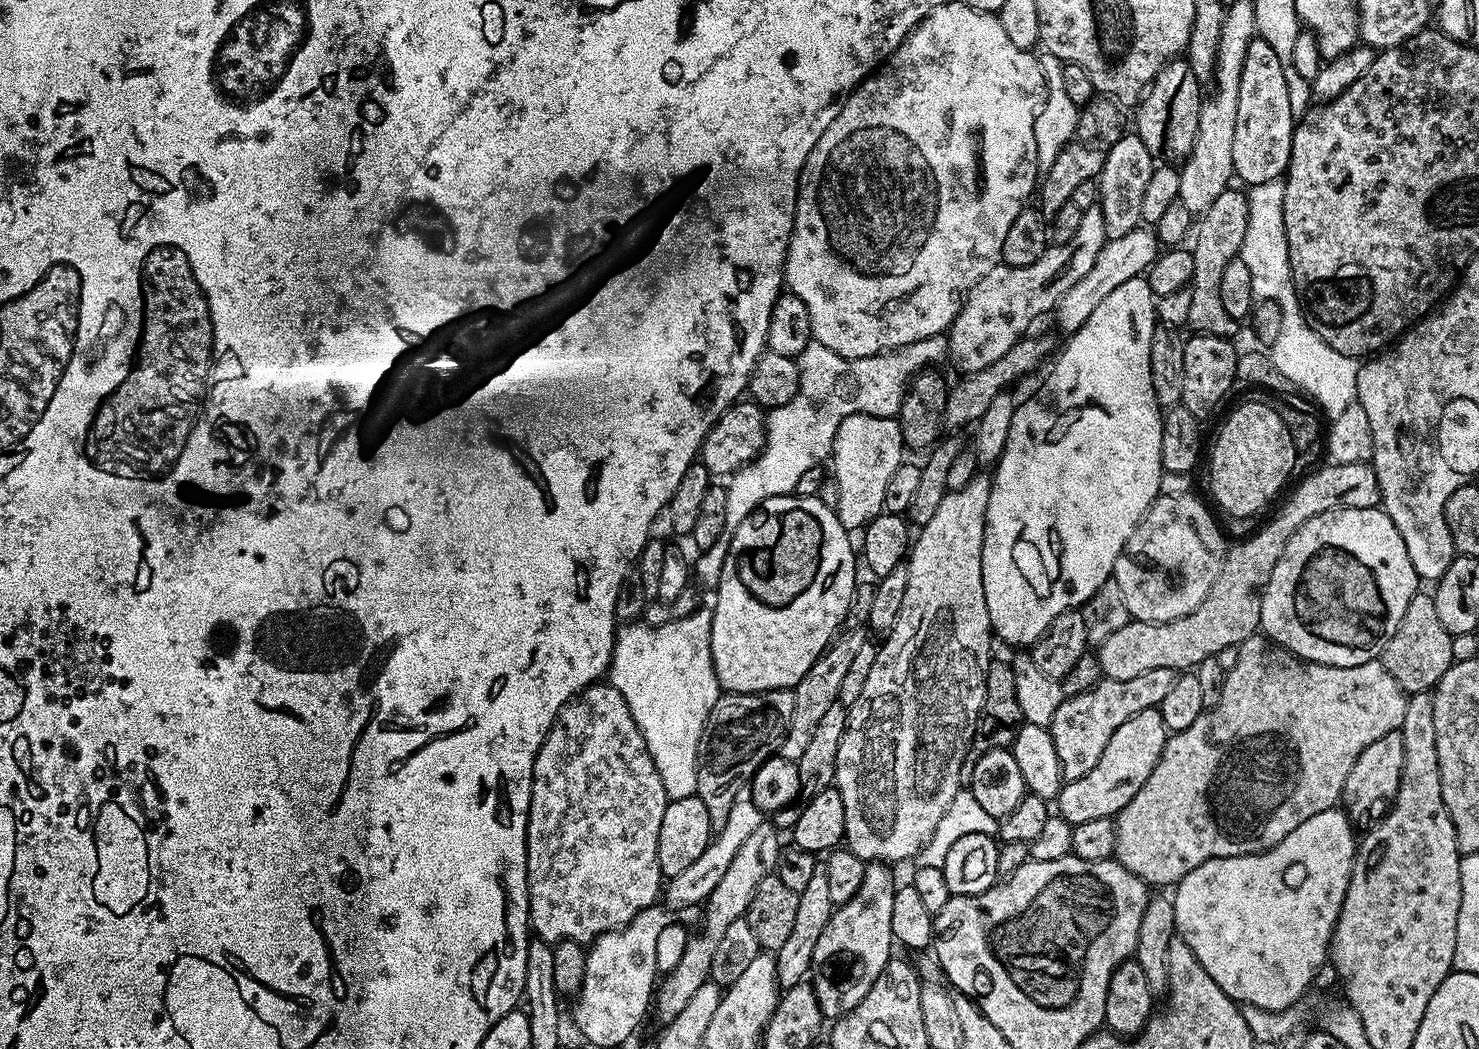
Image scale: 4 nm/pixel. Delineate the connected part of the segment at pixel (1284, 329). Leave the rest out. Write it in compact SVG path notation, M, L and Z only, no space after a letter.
M1296 289L1292 292L1292 304L1284 304L1284 300L1280 300L1280 296L1272 296L1272 292L1258 292L1255 296L1257 301L1278 302L1282 310L1281 333L1270 346L1270 355L1278 370L1302 392L1304 390L1310 394L1329 415L1329 419L1337 418L1348 405L1355 403L1359 361L1334 350L1313 330Z

